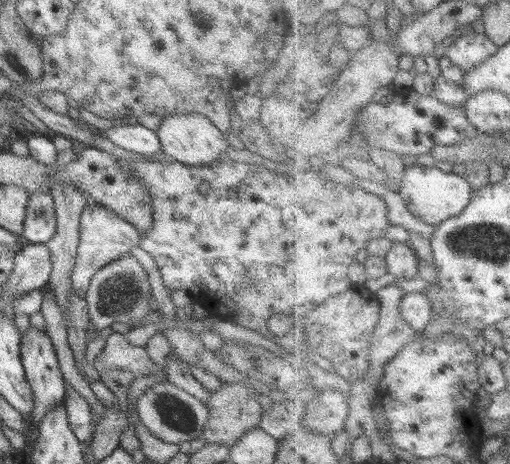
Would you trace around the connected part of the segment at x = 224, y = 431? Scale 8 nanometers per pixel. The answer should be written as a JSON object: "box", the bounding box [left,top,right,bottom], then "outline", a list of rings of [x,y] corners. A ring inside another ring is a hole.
{"box":[201,379,262,445],"outline":[[[245,379],[235,383],[225,383],[212,393],[210,399],[204,403],[209,411],[209,420],[203,428],[201,439],[205,443],[217,443],[217,445],[235,445],[246,431],[261,425],[262,405],[253,399],[255,393],[251,393],[249,387],[245,387]]]}

